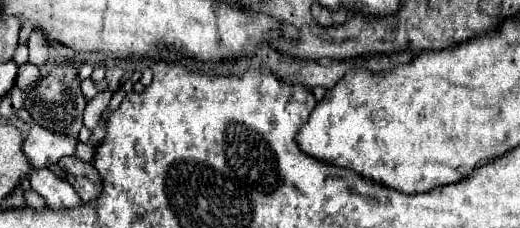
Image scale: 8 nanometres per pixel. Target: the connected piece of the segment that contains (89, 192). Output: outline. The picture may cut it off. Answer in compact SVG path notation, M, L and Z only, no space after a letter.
M70 155L60 159L58 165L66 171L68 183L76 189L82 201L94 201L94 197L102 193L100 177L96 175L96 169L92 169L92 163L84 163L78 157Z

